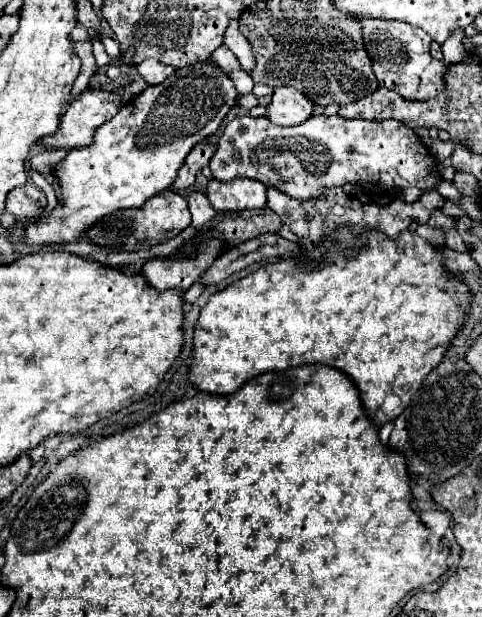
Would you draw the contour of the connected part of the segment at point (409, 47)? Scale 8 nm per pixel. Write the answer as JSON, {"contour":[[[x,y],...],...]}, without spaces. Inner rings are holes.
{"contour":[[[360,17],[360,21],[364,27],[364,45],[372,57],[374,75],[380,87],[392,89],[404,99],[412,101],[428,101],[436,97],[440,89],[444,89],[444,69],[448,69],[448,65],[436,61],[430,55],[432,39],[420,27],[402,21],[384,21],[370,17]]]}

